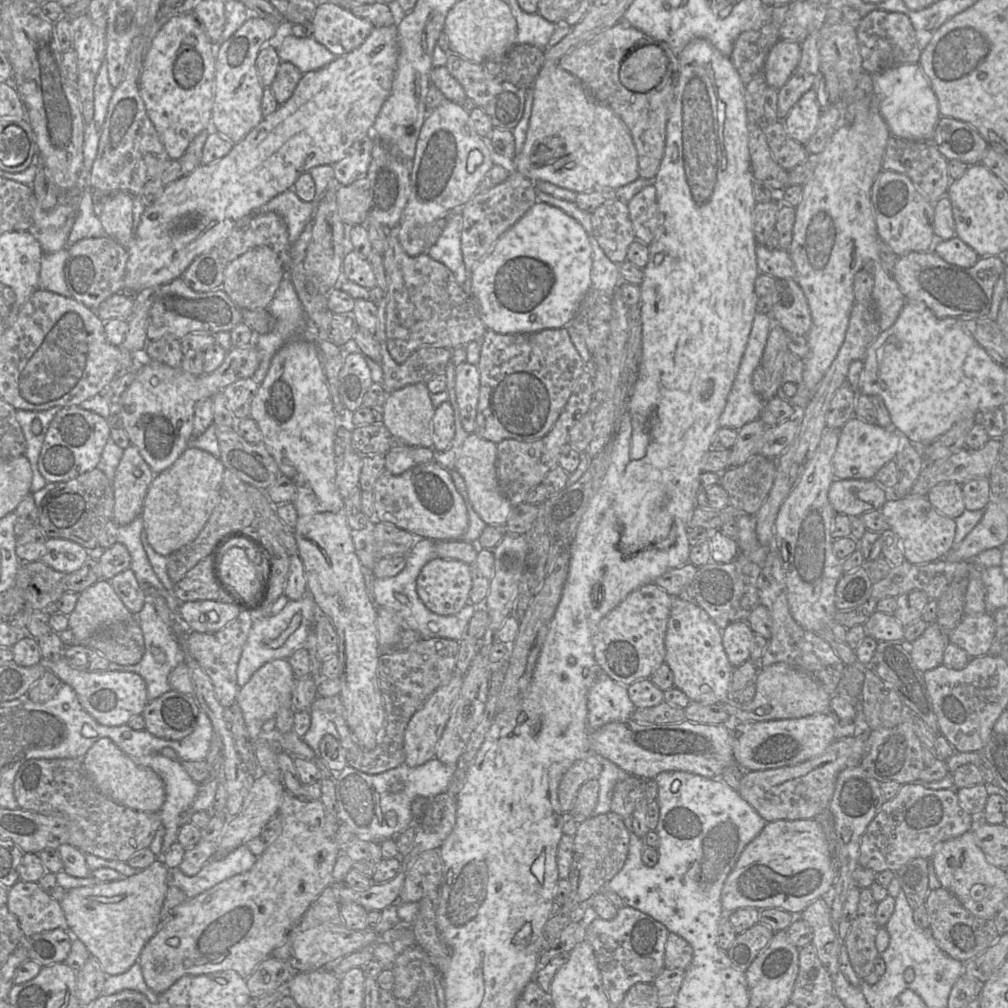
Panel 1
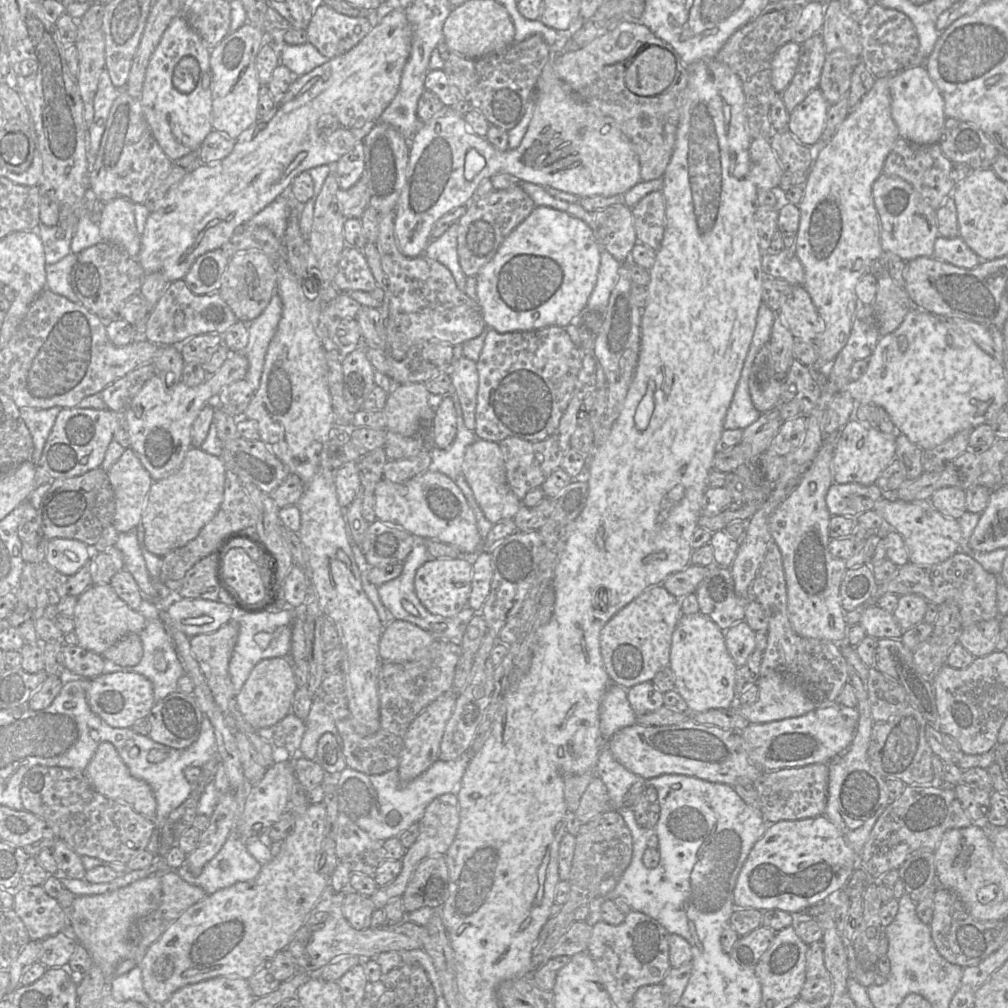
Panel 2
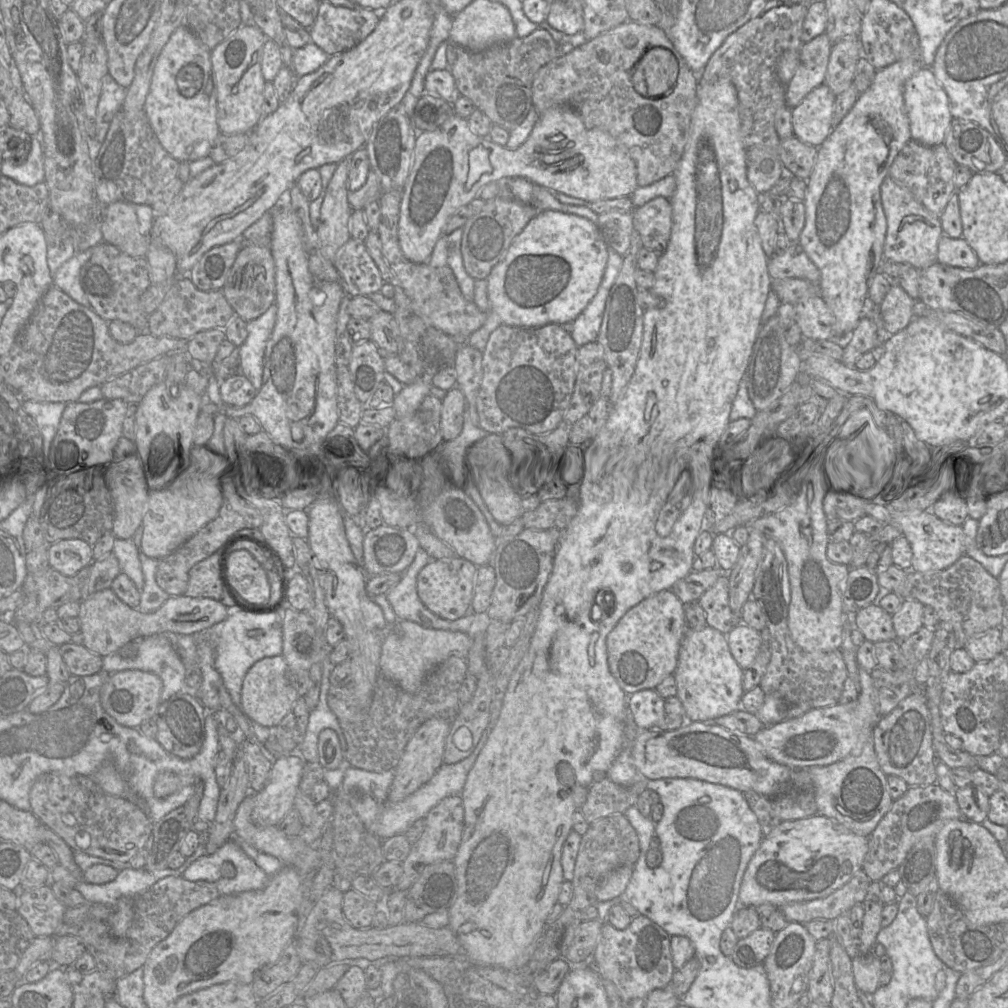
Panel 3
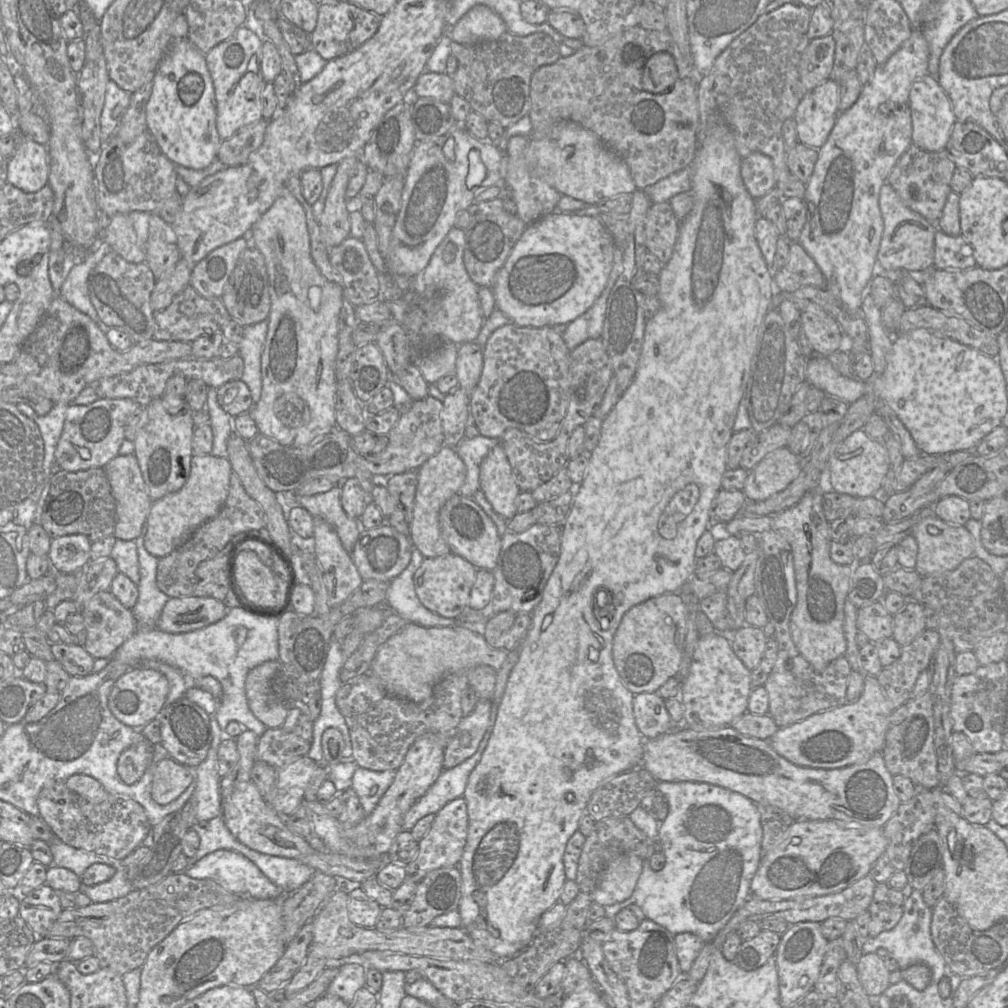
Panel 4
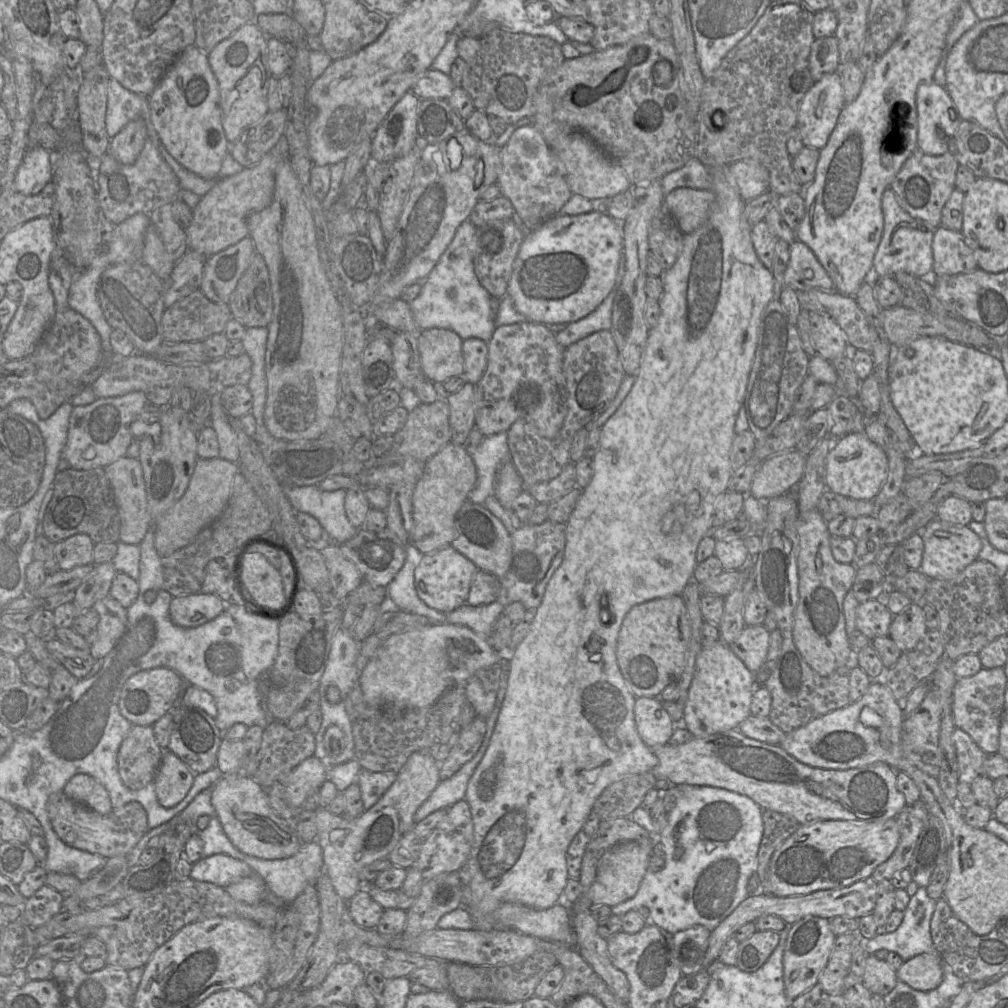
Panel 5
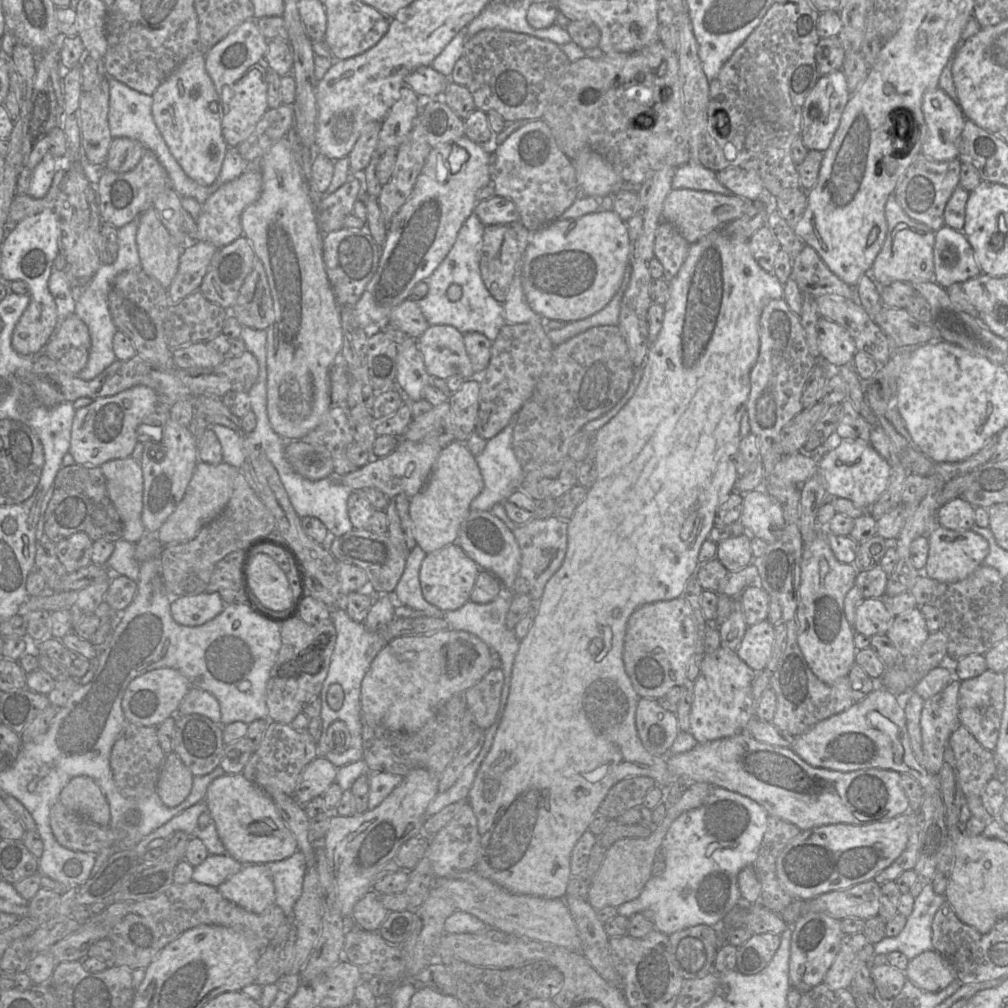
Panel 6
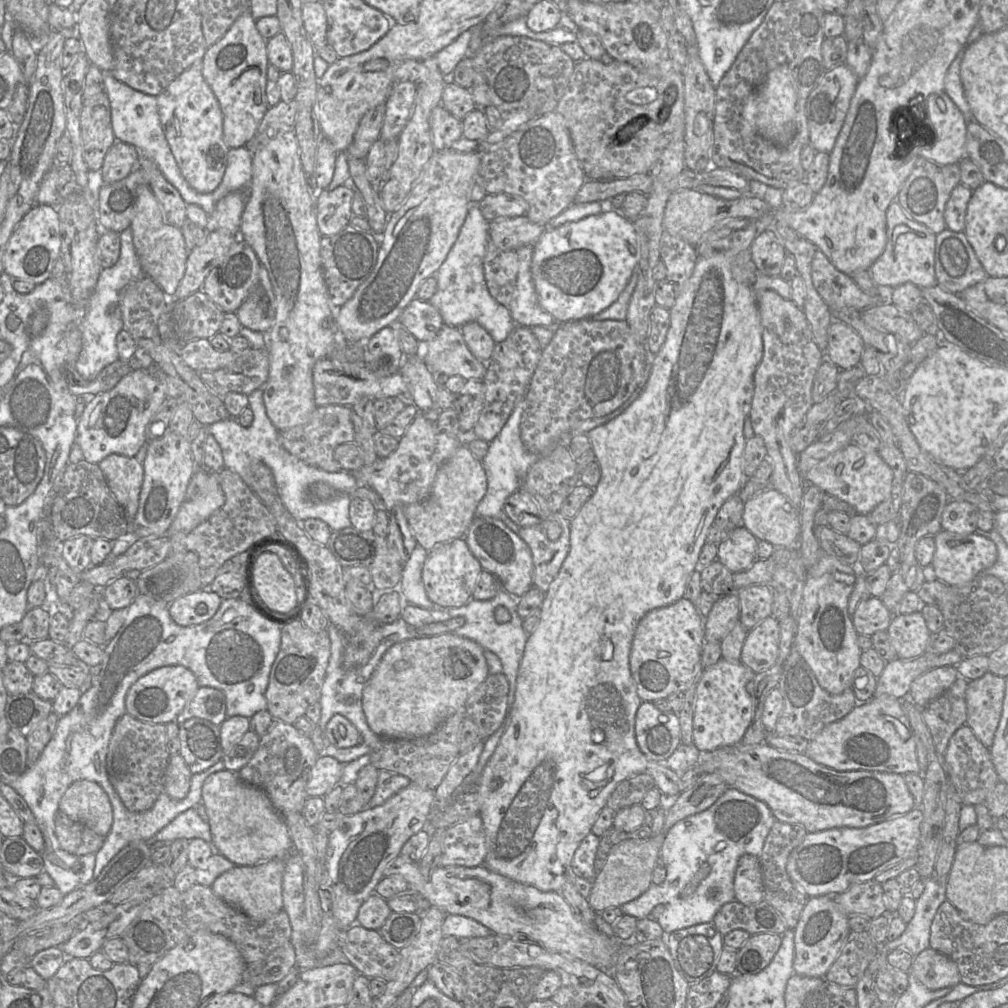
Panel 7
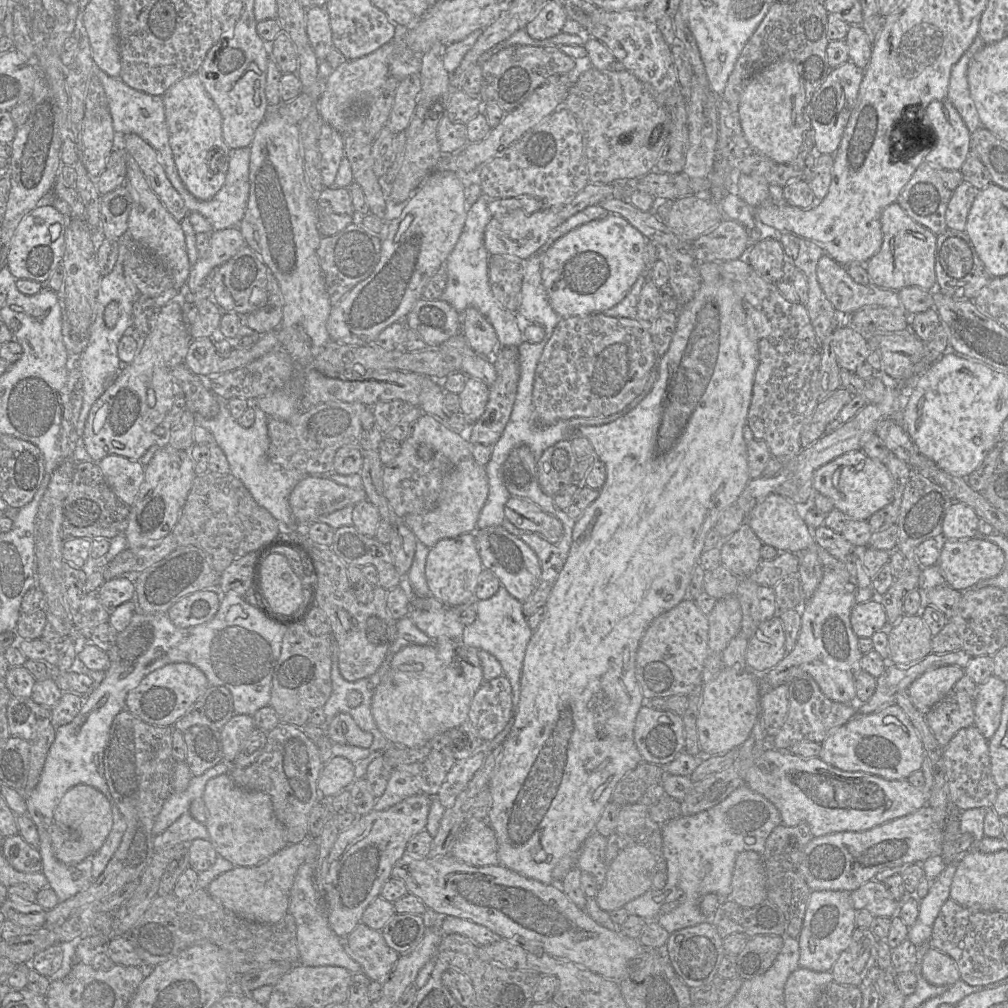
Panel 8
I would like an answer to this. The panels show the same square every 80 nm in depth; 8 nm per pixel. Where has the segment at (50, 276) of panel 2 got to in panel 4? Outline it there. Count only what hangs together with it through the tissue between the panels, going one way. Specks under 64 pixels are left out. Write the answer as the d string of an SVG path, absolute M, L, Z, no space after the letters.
M98 242L88 250L88 254L76 263L70 270L66 280L60 288L59 295L77 310L89 316L106 334L109 327L99 318L88 291L88 276L90 271L109 253L111 248L106 242Z

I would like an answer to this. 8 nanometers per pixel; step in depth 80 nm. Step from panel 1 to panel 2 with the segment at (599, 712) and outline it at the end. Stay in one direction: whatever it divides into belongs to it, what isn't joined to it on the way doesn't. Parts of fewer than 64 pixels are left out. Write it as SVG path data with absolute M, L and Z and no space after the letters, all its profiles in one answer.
M611 683L600 705L600 732L608 741L620 729L636 724L635 715L628 701L627 690L619 684Z

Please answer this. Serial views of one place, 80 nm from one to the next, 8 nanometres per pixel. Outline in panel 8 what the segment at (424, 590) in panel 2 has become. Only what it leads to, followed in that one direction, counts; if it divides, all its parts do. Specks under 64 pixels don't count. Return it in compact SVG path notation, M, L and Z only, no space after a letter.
M474 532L443 539L429 549L425 563L425 578L431 596L446 606L460 606L474 598L479 576L484 570Z

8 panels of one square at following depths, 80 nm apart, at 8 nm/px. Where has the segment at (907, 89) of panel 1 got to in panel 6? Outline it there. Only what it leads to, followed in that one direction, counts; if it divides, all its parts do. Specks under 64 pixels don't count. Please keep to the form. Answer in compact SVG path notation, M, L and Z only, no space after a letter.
M937 87L924 93L922 112L926 132L921 153L937 162L958 158L958 141L966 121L958 103Z

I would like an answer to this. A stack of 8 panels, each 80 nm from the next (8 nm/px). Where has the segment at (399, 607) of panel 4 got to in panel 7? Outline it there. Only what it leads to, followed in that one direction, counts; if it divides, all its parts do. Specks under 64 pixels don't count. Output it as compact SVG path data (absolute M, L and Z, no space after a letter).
M417 544L408 559L403 565L402 578L398 590L404 600L405 604L412 604L427 610L446 610L435 605L428 598L423 581L422 568L426 559L428 551Z

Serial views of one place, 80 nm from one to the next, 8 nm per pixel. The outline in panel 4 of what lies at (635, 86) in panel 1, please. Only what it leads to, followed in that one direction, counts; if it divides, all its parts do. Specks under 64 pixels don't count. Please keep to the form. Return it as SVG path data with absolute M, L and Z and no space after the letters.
M666 51L653 54L646 62L642 75L644 90L662 93L670 89L678 77L674 58Z

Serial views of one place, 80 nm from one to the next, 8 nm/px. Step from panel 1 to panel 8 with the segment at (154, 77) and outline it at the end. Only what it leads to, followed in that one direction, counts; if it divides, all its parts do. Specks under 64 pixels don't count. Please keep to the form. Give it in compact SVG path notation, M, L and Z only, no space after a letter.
M198 73L177 81L162 95L162 100L178 174L196 199L208 201L222 188L229 167L230 148L222 137L221 113L207 94Z

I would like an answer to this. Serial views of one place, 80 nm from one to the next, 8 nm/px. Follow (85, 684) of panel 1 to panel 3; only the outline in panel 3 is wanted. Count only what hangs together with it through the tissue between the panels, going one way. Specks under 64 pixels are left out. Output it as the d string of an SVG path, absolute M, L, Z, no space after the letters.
M123 670L109 675L100 690L100 700L104 711L119 724L137 728L145 721L154 718L161 704L163 683L154 673L140 670Z

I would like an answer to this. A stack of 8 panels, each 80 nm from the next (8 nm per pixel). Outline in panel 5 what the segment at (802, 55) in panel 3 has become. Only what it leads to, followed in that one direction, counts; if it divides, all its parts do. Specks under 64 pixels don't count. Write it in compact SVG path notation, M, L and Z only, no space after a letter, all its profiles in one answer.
M834 35L815 38L810 49L809 68L815 82L827 73L838 72L838 40Z

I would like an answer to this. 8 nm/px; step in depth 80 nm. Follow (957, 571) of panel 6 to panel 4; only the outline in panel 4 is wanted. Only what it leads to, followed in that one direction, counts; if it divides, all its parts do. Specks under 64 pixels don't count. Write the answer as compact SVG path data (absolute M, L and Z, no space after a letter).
M936 515L920 520L911 534L918 545L915 570L922 577L942 574L956 569L965 559L973 556L973 536L963 525L949 524Z

